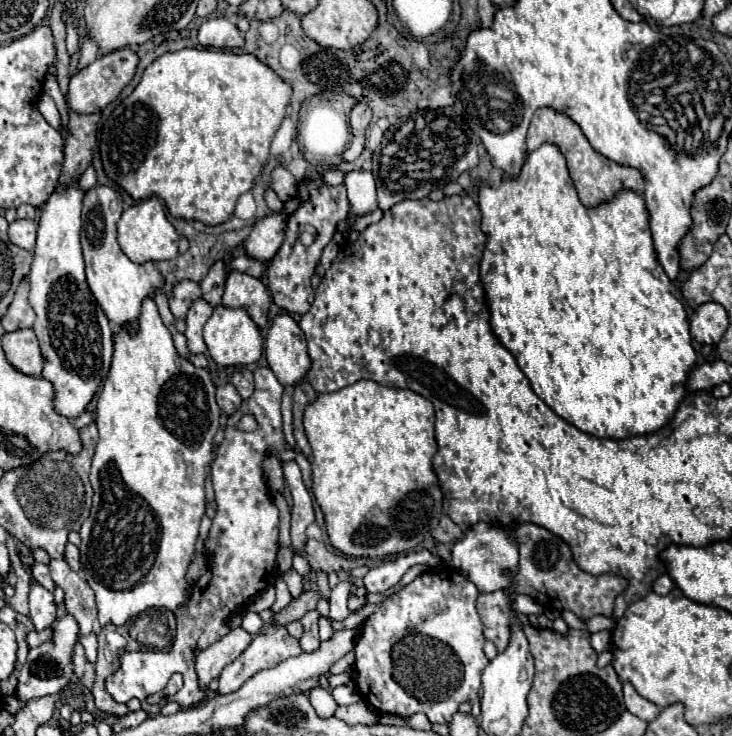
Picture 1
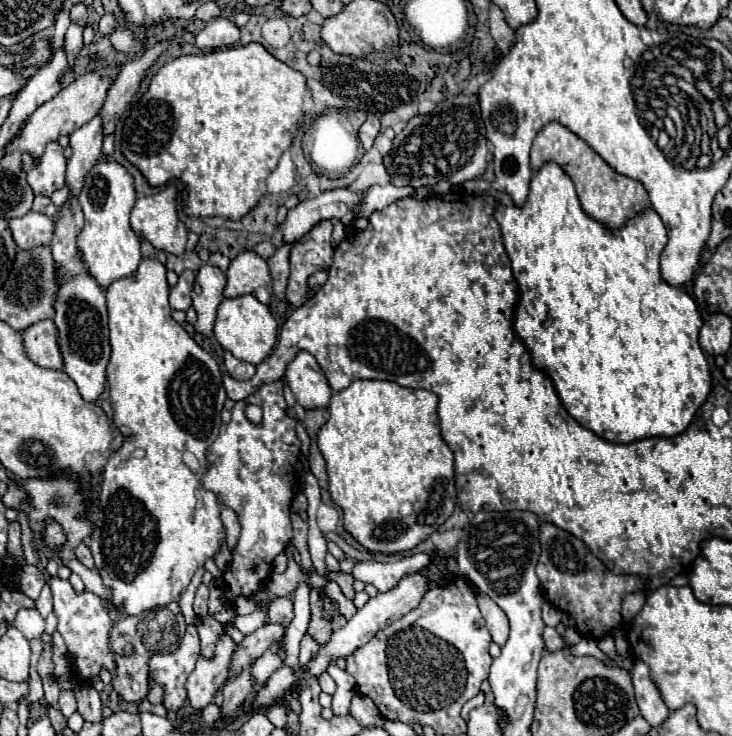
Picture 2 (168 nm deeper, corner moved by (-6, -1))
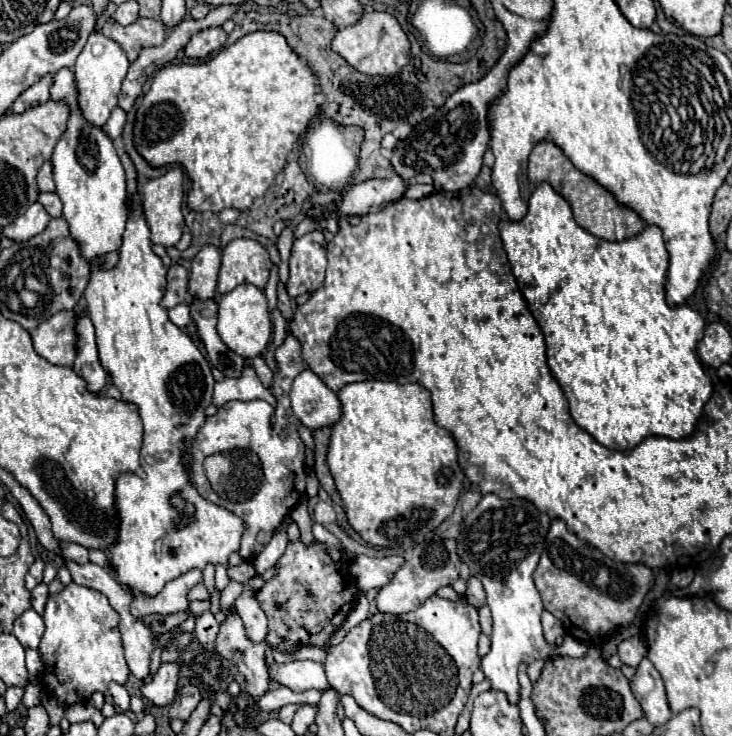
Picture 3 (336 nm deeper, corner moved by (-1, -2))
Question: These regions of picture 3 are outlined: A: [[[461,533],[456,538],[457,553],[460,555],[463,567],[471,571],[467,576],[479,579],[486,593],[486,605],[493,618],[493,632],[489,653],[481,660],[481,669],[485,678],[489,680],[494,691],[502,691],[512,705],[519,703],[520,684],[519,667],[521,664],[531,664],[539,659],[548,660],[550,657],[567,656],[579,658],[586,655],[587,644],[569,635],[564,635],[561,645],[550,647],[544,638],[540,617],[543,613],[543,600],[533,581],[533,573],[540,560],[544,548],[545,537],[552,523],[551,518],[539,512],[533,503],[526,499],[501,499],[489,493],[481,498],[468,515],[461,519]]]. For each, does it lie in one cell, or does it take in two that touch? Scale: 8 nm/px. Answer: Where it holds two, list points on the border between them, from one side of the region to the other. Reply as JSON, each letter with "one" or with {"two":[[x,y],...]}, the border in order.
{"A":"one"}

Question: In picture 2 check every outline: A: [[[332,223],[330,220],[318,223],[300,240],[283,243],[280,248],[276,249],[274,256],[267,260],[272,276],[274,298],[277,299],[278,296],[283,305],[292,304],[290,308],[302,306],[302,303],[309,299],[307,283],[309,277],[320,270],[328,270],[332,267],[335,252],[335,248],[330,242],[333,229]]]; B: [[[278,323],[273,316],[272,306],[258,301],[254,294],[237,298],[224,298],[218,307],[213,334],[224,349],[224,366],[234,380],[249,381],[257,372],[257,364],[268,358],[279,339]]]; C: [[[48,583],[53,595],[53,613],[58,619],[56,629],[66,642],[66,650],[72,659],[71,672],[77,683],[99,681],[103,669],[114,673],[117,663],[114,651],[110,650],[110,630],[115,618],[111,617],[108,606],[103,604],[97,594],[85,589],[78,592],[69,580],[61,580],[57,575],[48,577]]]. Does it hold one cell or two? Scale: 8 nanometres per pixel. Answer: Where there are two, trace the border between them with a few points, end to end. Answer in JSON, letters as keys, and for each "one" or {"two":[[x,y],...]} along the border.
{"A":{"two":[[295,242],[288,256],[289,275],[284,294],[286,303]]},"B":{"two":[[225,351],[227,350],[235,357],[253,363],[256,366]]},"C":"one"}

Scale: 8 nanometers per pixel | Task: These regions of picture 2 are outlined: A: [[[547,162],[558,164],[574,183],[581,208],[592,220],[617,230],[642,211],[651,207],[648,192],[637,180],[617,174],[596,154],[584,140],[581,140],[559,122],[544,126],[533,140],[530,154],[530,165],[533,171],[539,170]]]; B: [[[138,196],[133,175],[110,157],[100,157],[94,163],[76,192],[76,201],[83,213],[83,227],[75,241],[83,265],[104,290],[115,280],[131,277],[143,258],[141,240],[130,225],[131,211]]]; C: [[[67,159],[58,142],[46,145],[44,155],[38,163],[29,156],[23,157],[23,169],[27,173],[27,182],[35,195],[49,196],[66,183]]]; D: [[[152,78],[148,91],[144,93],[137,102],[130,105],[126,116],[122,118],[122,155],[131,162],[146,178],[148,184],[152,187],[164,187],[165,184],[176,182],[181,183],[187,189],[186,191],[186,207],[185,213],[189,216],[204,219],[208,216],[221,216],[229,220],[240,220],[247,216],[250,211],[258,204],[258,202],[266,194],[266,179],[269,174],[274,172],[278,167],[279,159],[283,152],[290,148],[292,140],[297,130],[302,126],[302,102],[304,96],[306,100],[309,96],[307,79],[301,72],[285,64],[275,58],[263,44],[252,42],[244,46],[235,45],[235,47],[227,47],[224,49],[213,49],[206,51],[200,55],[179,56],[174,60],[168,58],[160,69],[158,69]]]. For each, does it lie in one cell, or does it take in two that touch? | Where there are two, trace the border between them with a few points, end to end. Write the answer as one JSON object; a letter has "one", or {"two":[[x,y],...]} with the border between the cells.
{"A":"one","B":"one","C":"one","D":"one"}

